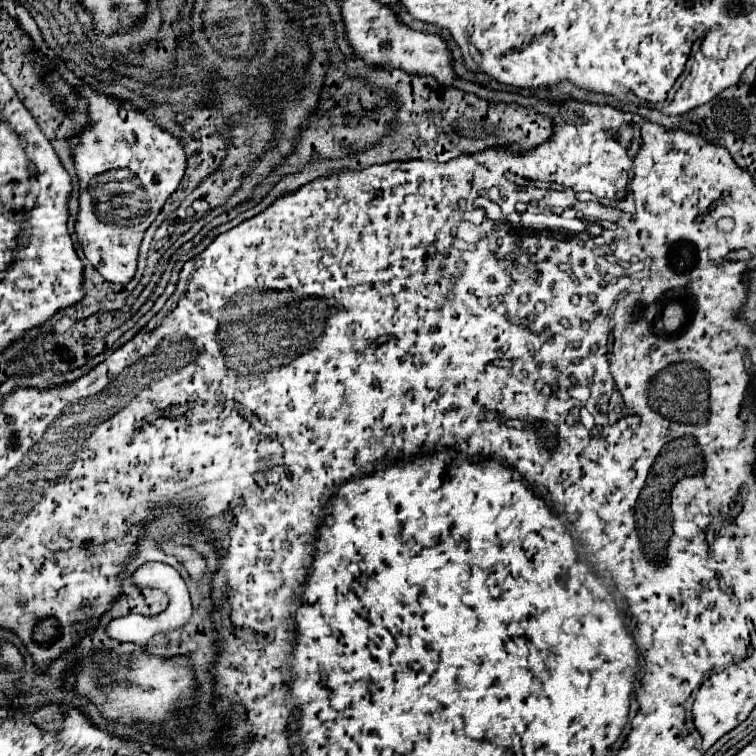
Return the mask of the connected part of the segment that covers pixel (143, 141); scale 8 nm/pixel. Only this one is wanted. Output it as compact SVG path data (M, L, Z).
M90 91L86 93L86 99L90 101L90 129L86 129L82 137L74 137L74 141L70 141L82 189L76 239L80 241L86 259L100 271L106 281L124 285L134 279L138 265L138 249L144 231L154 223L166 199L178 189L184 177L186 153L178 137L164 131L154 117L140 113L134 105L128 105L128 113L122 119L118 111L118 101L110 99L106 93Z

